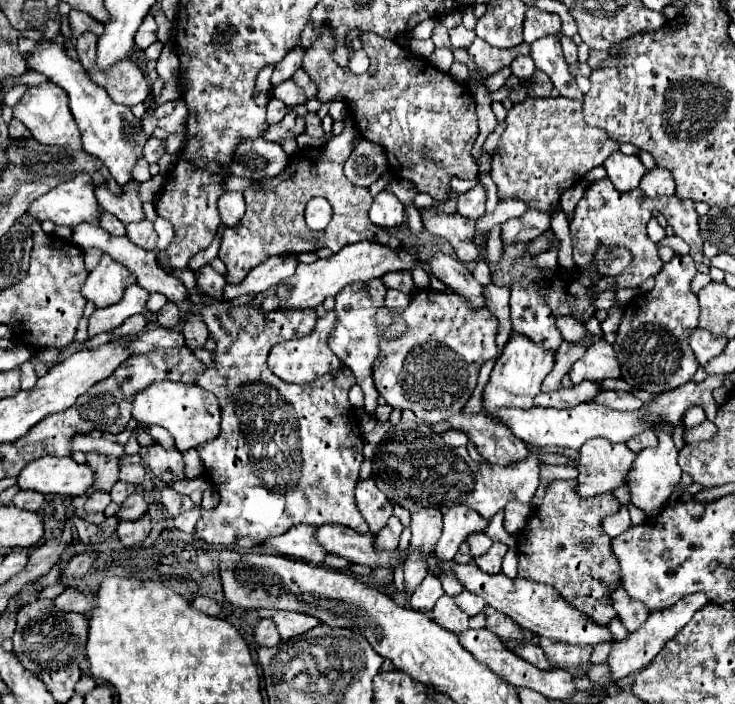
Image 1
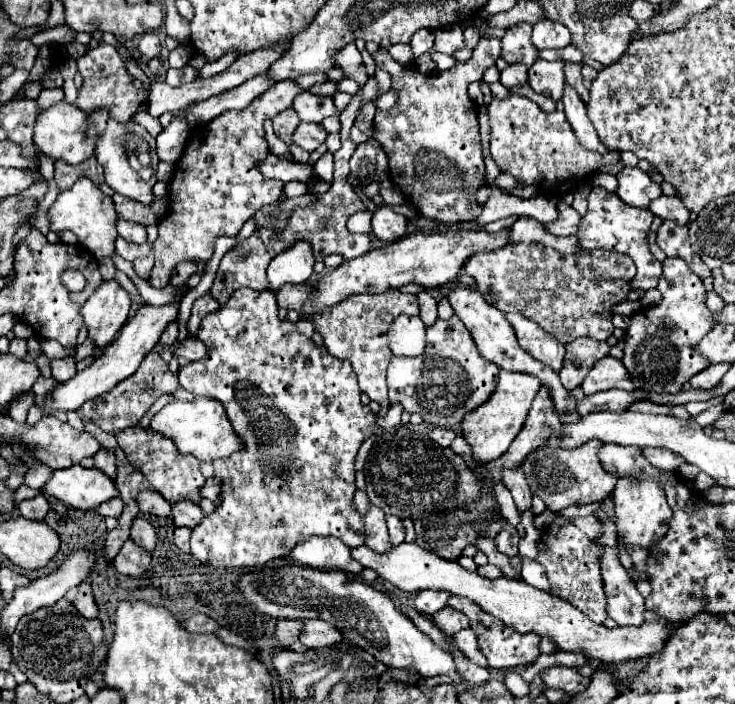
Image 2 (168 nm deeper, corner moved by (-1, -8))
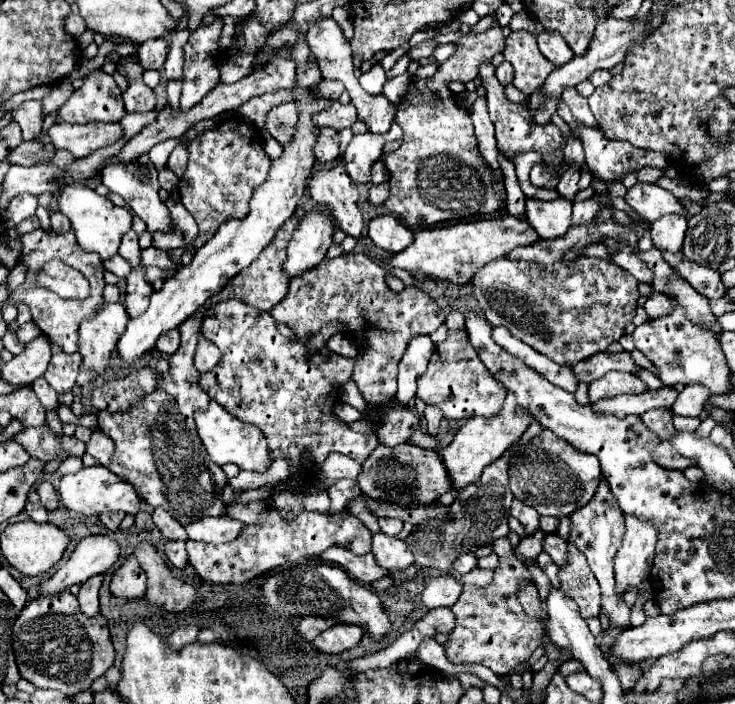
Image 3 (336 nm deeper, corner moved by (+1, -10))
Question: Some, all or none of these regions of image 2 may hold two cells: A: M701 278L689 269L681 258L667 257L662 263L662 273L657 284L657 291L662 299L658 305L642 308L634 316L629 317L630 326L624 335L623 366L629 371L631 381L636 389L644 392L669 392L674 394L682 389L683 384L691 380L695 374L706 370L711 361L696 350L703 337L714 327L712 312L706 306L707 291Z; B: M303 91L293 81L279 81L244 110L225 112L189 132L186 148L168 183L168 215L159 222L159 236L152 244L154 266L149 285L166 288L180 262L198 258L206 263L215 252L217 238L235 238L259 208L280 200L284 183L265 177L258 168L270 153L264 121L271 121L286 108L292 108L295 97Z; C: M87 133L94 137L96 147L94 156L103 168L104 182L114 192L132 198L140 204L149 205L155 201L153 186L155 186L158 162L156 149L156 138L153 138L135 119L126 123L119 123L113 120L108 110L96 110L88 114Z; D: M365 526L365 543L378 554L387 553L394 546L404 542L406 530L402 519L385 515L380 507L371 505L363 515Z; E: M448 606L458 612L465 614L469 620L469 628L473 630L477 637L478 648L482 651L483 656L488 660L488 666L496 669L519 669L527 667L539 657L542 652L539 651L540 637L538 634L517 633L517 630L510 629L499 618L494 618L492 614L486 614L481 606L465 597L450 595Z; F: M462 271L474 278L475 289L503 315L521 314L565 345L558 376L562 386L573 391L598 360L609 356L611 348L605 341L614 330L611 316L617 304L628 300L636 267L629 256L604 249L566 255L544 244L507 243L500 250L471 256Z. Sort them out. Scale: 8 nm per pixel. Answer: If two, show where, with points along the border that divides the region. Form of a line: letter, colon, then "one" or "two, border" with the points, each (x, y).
A: one
B: one
C: one
D: two, border (386, 515), (384, 520), (389, 540), (393, 546)
E: one
F: two, border (604, 342), (590, 337), (576, 337), (565, 345)

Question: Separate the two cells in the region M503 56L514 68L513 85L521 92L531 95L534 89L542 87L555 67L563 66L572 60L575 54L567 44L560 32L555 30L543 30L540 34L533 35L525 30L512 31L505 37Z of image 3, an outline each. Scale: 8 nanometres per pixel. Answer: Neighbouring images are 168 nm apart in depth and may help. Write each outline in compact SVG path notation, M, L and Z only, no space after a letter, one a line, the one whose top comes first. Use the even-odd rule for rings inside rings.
M525 30L512 31L507 38L505 37L502 54L505 56L504 60L510 62L514 68L514 80L512 84L529 96L534 92L534 89L544 85L545 79L548 78L549 74L556 67L541 54L536 44L536 35Z
M543 30L537 34L536 44L544 58L547 58L556 67L563 66L575 57L565 38L555 30Z

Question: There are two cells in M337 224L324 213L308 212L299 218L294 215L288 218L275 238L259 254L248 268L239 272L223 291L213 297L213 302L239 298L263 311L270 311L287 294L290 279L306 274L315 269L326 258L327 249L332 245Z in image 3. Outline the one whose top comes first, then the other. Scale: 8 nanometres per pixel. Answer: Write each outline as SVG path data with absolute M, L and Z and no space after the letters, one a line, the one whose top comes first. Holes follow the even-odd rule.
M309 211L301 219L302 223L295 230L287 247L287 259L282 264L282 271L288 279L295 279L321 264L337 229L333 219L324 213Z
M294 215L288 218L281 227L275 238L268 244L265 249L259 254L248 268L239 272L230 283L224 287L223 291L217 293L213 297L213 302L221 302L231 298L239 298L244 300L244 302L252 305L254 308L260 308L263 311L270 311L275 307L280 300L283 300L284 295L287 294L288 284L290 279L284 275L282 271L282 264L285 259L287 259L286 252L291 237L294 235L295 230L297 230L299 224L302 223L302 219Z

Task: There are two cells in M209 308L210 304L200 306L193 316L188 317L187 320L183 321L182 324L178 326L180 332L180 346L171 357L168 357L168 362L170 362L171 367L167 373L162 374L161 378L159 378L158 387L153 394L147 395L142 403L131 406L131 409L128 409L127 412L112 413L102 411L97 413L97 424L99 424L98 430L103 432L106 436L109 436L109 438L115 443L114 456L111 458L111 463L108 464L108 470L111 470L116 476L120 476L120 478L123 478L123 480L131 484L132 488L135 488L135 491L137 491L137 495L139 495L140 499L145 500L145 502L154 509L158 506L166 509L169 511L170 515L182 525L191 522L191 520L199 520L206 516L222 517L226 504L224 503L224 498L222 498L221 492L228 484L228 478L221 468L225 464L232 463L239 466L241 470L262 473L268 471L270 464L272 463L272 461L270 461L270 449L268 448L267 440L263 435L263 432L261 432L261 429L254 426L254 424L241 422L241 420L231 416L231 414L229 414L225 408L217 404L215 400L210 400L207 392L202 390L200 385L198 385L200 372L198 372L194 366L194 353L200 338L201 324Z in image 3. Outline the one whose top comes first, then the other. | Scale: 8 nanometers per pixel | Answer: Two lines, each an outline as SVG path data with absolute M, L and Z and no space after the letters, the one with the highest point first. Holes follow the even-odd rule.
M210 304L200 306L193 316L178 326L180 346L171 357L168 357L171 367L159 378L158 387L153 394L147 395L142 403L131 406L127 412L97 413L98 430L115 443L114 456L108 464L108 470L131 484L140 499L145 500L154 509L158 506L166 509L182 525L206 516L222 517L226 508L221 492L228 484L228 478L220 466L208 459L194 422L194 412L208 408L210 402L207 392L198 385L200 372L194 366L194 353L200 338L201 324L209 308Z
M210 400L208 408L194 412L194 422L200 443L203 444L204 451L207 451L208 459L211 459L212 463L220 467L232 463L241 470L257 473L268 471L270 468L270 449L261 429L231 416L215 400Z

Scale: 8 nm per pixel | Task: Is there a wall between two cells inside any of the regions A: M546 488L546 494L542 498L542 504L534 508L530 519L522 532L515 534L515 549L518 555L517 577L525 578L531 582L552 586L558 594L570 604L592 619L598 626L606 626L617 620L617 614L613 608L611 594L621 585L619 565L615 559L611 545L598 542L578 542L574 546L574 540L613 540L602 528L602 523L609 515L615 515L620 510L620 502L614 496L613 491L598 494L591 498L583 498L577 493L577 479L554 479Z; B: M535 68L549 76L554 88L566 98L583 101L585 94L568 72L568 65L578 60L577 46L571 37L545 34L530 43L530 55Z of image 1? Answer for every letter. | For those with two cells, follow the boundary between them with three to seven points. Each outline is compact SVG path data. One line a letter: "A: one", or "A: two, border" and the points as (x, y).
A: one
B: two, border (560, 35), (558, 40), (562, 54), (565, 61), (569, 64)

